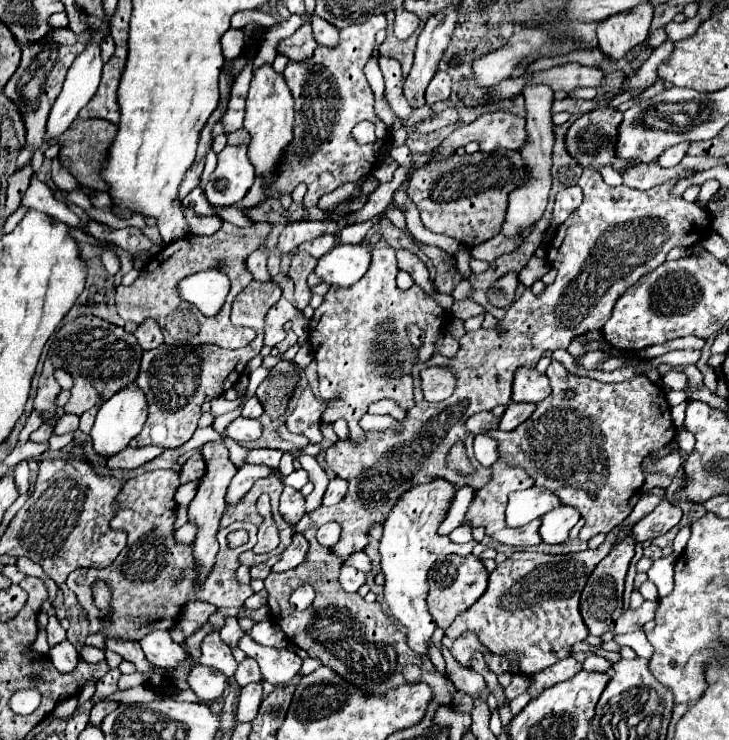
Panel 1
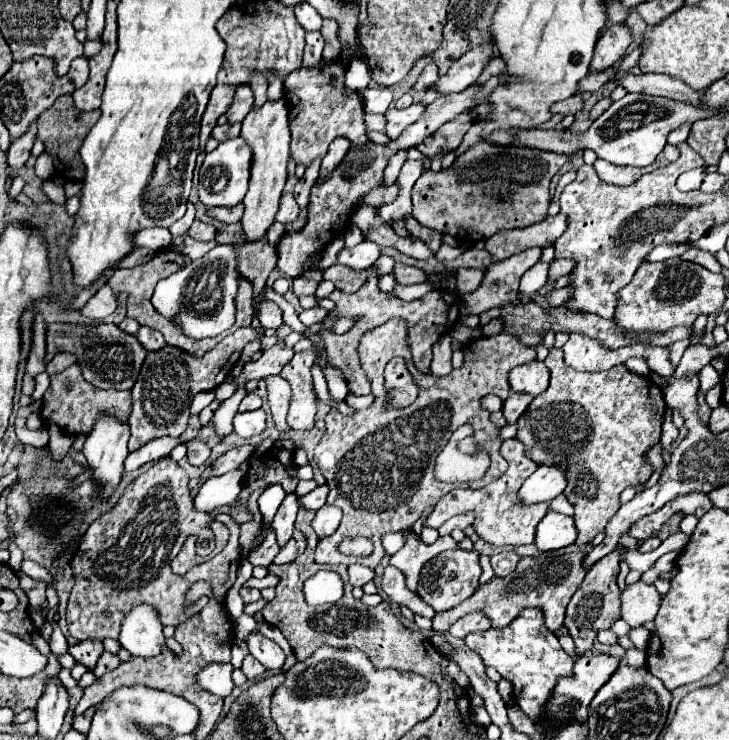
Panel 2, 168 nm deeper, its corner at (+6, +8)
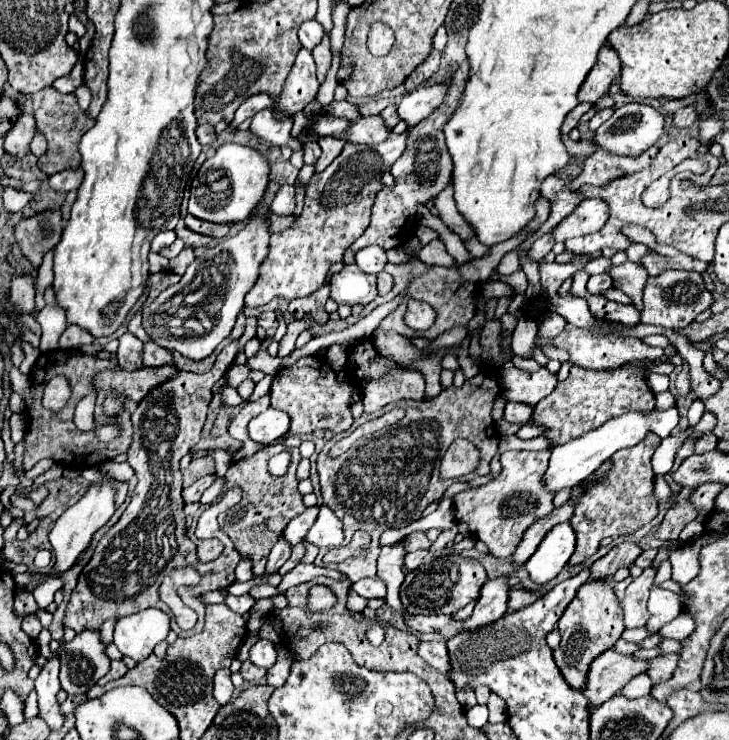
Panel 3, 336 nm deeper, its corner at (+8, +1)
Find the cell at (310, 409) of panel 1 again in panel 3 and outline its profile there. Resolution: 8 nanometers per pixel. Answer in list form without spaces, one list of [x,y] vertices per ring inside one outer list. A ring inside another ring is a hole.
[[[320,356],[300,358],[294,366],[282,368],[272,386],[270,400],[278,410],[288,412],[290,416],[290,434],[310,434],[318,428],[326,428],[332,432],[344,432],[352,426],[354,418],[350,414],[354,386],[350,382],[336,380],[336,372],[328,366],[328,362]]]

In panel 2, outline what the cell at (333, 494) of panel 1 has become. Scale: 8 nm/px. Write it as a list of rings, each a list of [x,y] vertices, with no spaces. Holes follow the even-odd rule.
[[[322,485],[322,487],[316,487],[312,493],[300,497],[300,505],[302,505],[304,509],[318,511],[320,507],[324,507],[326,497],[328,497],[328,489],[326,489],[326,485]]]

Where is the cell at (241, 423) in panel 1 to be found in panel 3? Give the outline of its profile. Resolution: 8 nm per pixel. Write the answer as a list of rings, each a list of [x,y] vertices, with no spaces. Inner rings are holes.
[[[270,406],[268,410],[264,410],[262,414],[258,414],[256,418],[250,420],[248,436],[254,442],[270,444],[270,442],[274,442],[276,438],[280,438],[288,432],[288,424],[290,424],[288,414]]]

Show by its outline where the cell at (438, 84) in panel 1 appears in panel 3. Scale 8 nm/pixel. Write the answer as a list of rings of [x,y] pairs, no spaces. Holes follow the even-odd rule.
[[[432,50],[432,54],[406,78],[406,82],[404,82],[404,84],[406,84],[406,90],[412,92],[412,90],[416,90],[418,86],[422,86],[432,74],[436,74],[438,66],[440,66],[440,52]]]

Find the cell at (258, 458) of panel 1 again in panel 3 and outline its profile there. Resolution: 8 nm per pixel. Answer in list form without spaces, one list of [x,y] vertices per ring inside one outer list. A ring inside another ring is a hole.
[[[206,474],[206,476],[198,478],[192,486],[184,488],[184,492],[182,492],[184,502],[198,502],[198,500],[200,500],[200,496],[202,496],[202,492],[204,492],[206,488],[210,488],[214,480],[216,480],[216,476],[214,476],[214,474]]]

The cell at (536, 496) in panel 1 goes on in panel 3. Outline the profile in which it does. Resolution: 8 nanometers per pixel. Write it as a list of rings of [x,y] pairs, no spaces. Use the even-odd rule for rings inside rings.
[[[668,408],[668,410],[652,410],[650,414],[642,414],[642,412],[628,412],[628,414],[622,414],[618,418],[612,418],[610,422],[606,422],[604,426],[596,428],[596,430],[590,430],[586,434],[582,434],[580,438],[572,440],[572,442],[566,442],[562,446],[556,446],[552,448],[552,456],[550,456],[550,466],[542,478],[542,486],[556,494],[564,488],[572,488],[580,482],[584,482],[588,478],[588,474],[596,472],[598,466],[602,462],[606,462],[616,450],[620,448],[628,448],[628,446],[634,446],[636,442],[640,442],[650,430],[654,434],[658,434],[660,438],[666,438],[670,436],[670,432],[678,426],[678,408]]]

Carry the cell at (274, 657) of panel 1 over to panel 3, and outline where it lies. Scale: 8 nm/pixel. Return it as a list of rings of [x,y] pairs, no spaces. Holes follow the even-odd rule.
[[[258,640],[252,648],[250,648],[250,662],[260,666],[260,668],[272,668],[276,662],[276,648],[270,640]]]

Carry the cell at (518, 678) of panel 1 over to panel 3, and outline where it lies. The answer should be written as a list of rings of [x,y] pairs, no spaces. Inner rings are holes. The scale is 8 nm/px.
[[[490,694],[490,700],[488,700],[488,710],[490,710],[490,724],[498,724],[498,722],[506,722],[508,720],[508,714],[506,714],[506,702],[498,696],[498,694]]]

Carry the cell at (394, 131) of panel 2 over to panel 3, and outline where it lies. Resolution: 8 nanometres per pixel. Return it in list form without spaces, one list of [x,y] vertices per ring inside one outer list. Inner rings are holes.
[[[366,116],[358,122],[352,122],[352,128],[348,134],[340,136],[348,142],[358,142],[358,144],[380,144],[390,136],[390,128],[386,128],[386,122],[382,116]]]

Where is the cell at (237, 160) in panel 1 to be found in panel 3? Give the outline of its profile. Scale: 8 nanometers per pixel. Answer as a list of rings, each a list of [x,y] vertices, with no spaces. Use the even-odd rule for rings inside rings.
[[[222,144],[216,154],[212,158],[208,158],[201,166],[198,176],[206,174],[210,170],[226,170],[230,176],[230,188],[232,188],[232,196],[226,200],[226,204],[222,208],[216,210],[206,210],[197,202],[197,199],[190,199],[188,202],[188,212],[200,220],[208,220],[208,222],[226,222],[226,224],[234,224],[234,222],[242,222],[250,216],[252,208],[260,202],[266,186],[268,186],[268,174],[270,174],[270,166],[268,160],[262,152],[250,148],[250,146],[240,146],[240,144]]]

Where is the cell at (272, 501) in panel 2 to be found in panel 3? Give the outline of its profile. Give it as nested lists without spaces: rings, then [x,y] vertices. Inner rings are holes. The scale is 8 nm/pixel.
[[[246,556],[246,558],[242,558],[242,562],[236,568],[236,580],[244,582],[244,580],[250,580],[252,576],[254,576],[252,574],[252,560]]]

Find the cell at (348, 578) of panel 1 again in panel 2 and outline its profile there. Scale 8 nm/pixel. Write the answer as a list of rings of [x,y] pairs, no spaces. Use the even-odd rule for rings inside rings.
[[[350,565],[348,567],[348,573],[350,573],[350,583],[354,587],[362,587],[366,585],[368,581],[372,581],[376,577],[376,573],[364,565]]]

